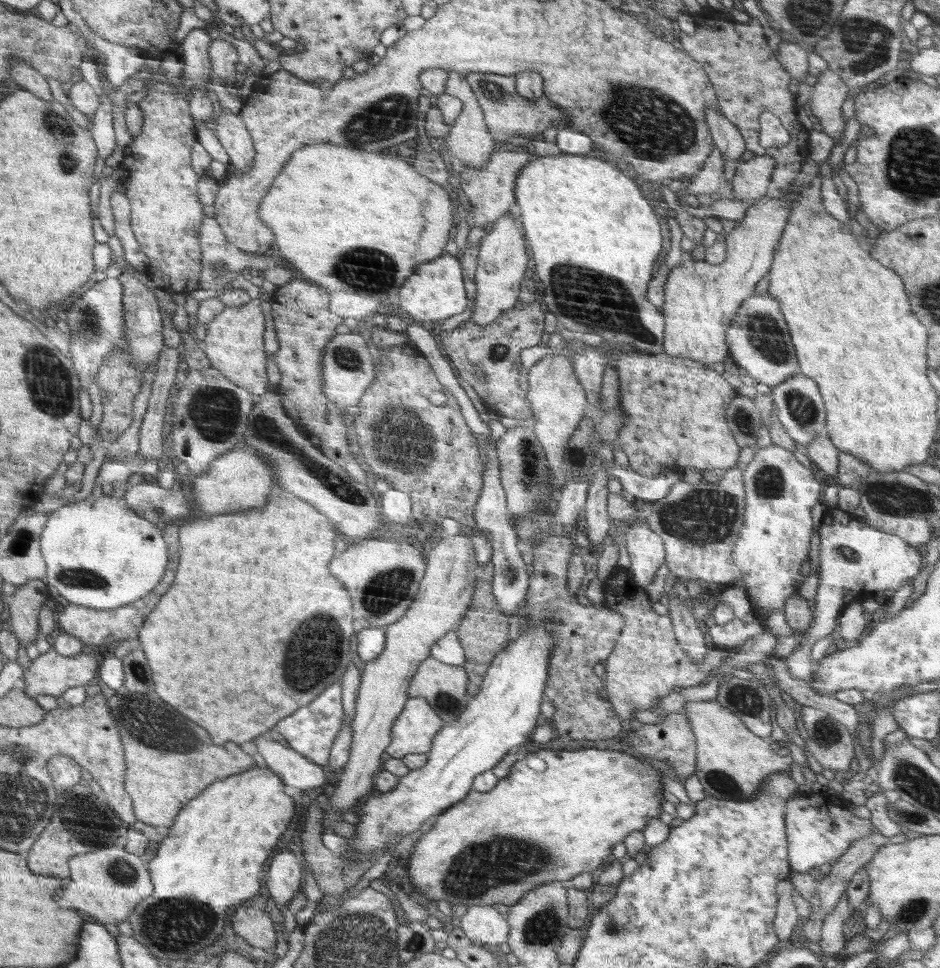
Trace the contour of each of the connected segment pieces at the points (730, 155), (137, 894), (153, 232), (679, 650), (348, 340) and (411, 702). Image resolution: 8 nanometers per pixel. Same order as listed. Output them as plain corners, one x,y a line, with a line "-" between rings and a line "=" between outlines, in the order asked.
708,107
708,125
715,147
722,153
724,162
742,162
746,158
745,138
732,121
719,110
=
101,846
92,854
76,856
72,862
72,884
66,898
78,910
96,916
102,923
119,923
128,920
141,902
155,894
154,880
149,864
143,857
128,852
122,846
=
152,90
139,104
145,116
142,135
124,149
125,159
120,165
123,182
128,186
128,198
132,200
133,229
142,248
149,254
152,264
148,269
158,286
172,292
190,293
199,289
203,269
203,248
201,228
208,217
204,214
204,204
198,196
200,176
194,170
192,154
194,144
199,141
197,123
187,91
165,93
=
616,566
604,589
603,606
620,613
624,617
624,626
612,654
604,661
606,671
603,677
608,698
617,708
618,716
626,720
630,728
634,728
636,721
631,715
633,710
654,710
657,700
669,695
672,688
690,688
702,684
711,672
719,670
721,661
728,658
731,651
711,645
702,662
694,663
679,644
670,618
654,612
654,604
648,599
644,588
634,585
627,570
623,570
623,567
=
345,330
342,334
330,339
322,354
322,378
326,380
326,399
338,407
353,410
368,392
374,382
374,366
368,352
368,346
362,340
362,333
=
409,697
393,724
392,740
386,752
397,759
414,753
427,753
442,726
442,718
426,697

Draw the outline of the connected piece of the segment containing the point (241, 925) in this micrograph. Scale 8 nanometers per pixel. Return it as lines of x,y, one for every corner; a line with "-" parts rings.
251,903
235,909
230,935
244,937
247,944
254,948
272,950
272,946
276,947
274,922
264,914
264,910
260,912

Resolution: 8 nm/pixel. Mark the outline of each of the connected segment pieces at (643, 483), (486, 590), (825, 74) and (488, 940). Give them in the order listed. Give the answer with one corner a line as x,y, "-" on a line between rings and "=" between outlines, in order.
612,466
608,470
611,477
620,481
623,490
628,491
636,498
640,498
648,504
656,500
663,500
668,496
672,486
680,482
681,475
666,469
658,477
648,479
634,471
632,468
622,468
622,466
=
491,565
484,567
484,571
478,579
477,590
474,591
473,607
466,613
457,632
458,640
467,660
462,667
470,677
469,697
476,696
481,691
485,672
489,670
493,660
500,652
504,651
504,646
508,644
508,618
506,618
508,615
497,604
497,599
493,595
492,582
495,574
496,570
=
828,68
823,70
817,78
818,82
813,86
800,82
795,95
800,106
809,107
813,115
820,120
819,124
824,128
822,133
836,139
835,145
837,145
844,138
844,120
842,120
840,108
842,108
842,102
848,96
848,84
838,76
838,73
832,72
=
469,906
467,912
454,924
460,927
466,936
480,946
494,950
510,935
506,915
502,915
496,906

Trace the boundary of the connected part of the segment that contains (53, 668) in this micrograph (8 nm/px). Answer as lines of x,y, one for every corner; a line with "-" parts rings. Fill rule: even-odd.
52,648
47,653
40,654
37,659
32,660
32,664
24,676
21,685
24,686
29,696
35,699
38,696
47,694
59,697
65,695
71,688
90,684
98,676
101,665
100,660
95,658
94,655
81,652
74,656
64,656

